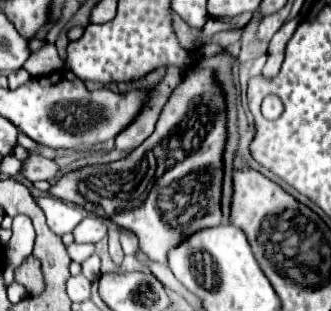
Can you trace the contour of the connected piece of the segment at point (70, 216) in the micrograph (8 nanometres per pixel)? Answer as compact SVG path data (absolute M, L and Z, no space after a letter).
M50 194L34 196L36 204L43 210L50 230L54 230L58 236L72 232L76 224L84 218L84 210L74 204L66 204Z

